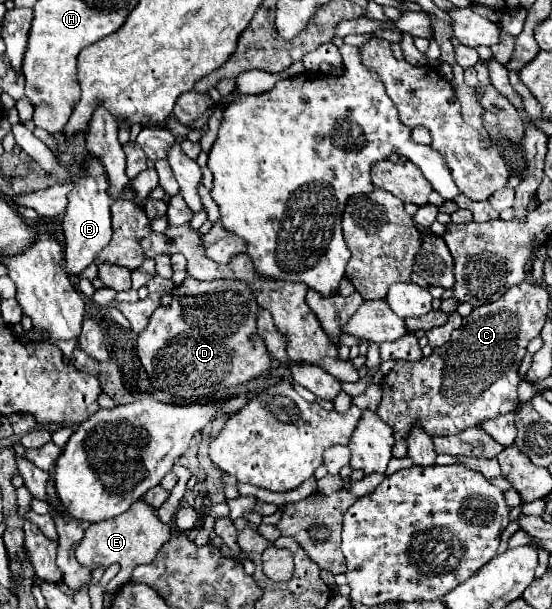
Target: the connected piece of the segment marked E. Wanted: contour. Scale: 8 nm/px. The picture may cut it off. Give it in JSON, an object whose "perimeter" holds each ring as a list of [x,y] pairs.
{"perimeter":[[[139,501],[135,503],[135,507],[131,507],[131,511],[127,511],[127,515],[119,515],[115,519],[107,519],[103,523],[95,523],[89,525],[85,529],[85,537],[77,547],[77,561],[87,567],[87,569],[97,569],[97,567],[109,567],[113,563],[119,563],[121,569],[119,573],[109,581],[107,591],[116,593],[131,581],[131,573],[137,565],[141,563],[151,563],[157,555],[157,551],[171,539],[171,527],[161,523],[159,517],[155,515],[155,511],[145,503]]]}

